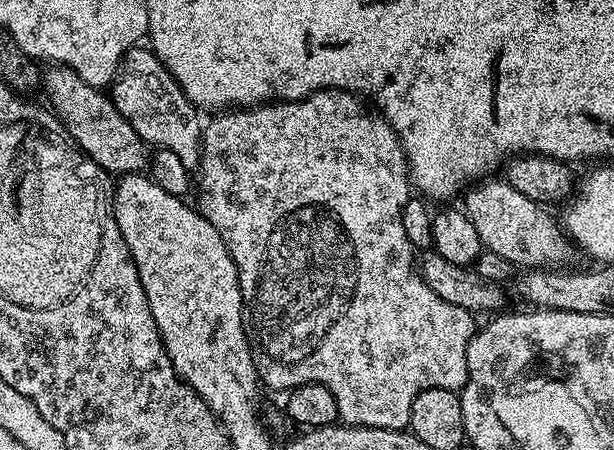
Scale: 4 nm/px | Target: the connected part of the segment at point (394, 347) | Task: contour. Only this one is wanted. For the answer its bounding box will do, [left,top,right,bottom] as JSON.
[198,91,478,431]

